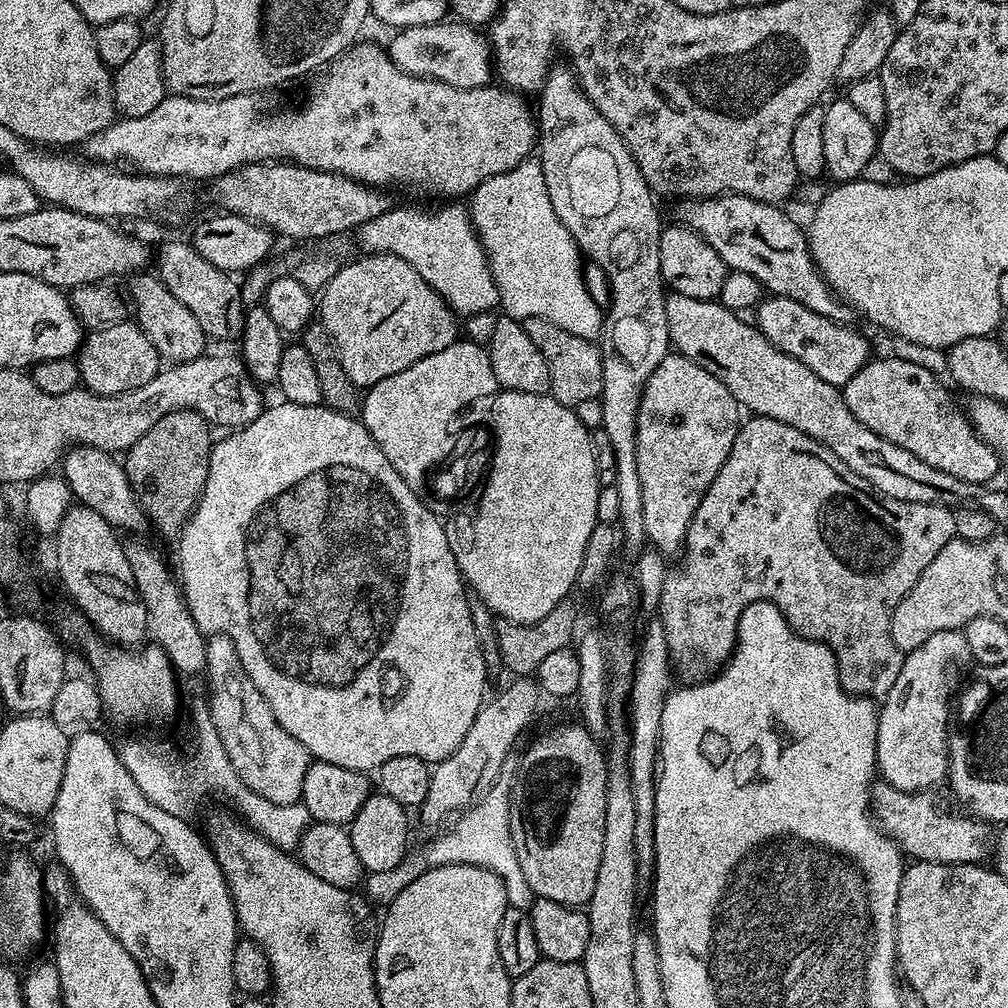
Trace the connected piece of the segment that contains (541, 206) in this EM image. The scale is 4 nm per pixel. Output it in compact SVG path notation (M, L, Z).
M539 159L523 160L514 166L514 170L486 178L471 193L471 200L472 226L480 237L480 245L484 247L492 277L498 286L499 307L504 308L503 315L521 322L526 318L546 318L546 322L554 322L554 326L562 326L562 330L570 330L570 334L578 334L578 338L599 341L602 336L602 309L586 290L580 249L570 230L566 230L558 214L554 214L554 206L550 206L550 194L546 190L546 178Z

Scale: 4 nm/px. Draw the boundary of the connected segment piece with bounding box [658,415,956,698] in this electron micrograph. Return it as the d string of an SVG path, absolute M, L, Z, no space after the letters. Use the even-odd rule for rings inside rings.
M753 415L748 419L741 423L740 430L734 438L734 446L722 470L718 470L714 482L710 482L710 486L704 491L704 497L700 500L698 510L690 522L682 549L684 561L669 571L658 593L660 624L664 627L662 635L668 644L671 659L675 661L675 671L677 668L682 675L692 676L688 678L704 678L715 673L731 657L736 647L736 627L742 610L746 610L746 606L754 602L765 600L778 606L786 622L799 636L828 645L828 649L836 655L840 681L850 696L883 698L898 679L905 658L905 653L900 652L890 638L890 618L894 614L894 606L898 606L898 602L902 602L902 598L914 586L914 582L922 578L922 570L926 570L926 566L934 562L934 554L938 554L938 550L942 550L942 546L946 546L946 542L950 542L956 536L956 517L953 509L944 508L941 504L902 502L886 498L886 494L874 490L874 486L870 486L866 478L858 478L858 474L854 474L854 470L850 470L850 466L846 466L846 462L842 462L842 458L838 458L825 444L820 444L814 438L794 430L794 426L786 426L765 416Z

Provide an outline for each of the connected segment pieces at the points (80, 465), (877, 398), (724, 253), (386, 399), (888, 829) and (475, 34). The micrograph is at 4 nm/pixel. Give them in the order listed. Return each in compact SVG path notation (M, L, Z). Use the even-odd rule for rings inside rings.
M73 446L63 453L62 479L68 486L68 491L76 496L81 505L95 512L103 511L113 525L124 528L140 528L146 524L146 517L140 504L136 501L134 490L130 486L128 476L124 473L123 463L113 453L103 452L97 448L87 446ZM104 496L104 505L100 505L100 499Z
M891 354L885 356L885 360L869 359L862 370L858 370L858 374L844 384L844 401L846 406L850 406L850 414L854 414L862 426L874 430L874 434L894 442L894 446L902 446L902 450L910 450L910 454L934 466L934 470L946 470L946 474L954 474L954 478L962 478L962 482L971 484L987 485L992 482L1000 472L1000 460L994 449L973 430L967 415L956 409L956 400L944 389L944 380L911 362L900 361Z
M710 196L704 199L688 198L676 208L676 216L681 225L697 232L706 243L717 252L722 262L736 274L750 274L757 280L761 289L767 290L773 296L785 296L794 302L802 302L806 310L814 310L814 314L822 314L831 320L847 321L850 313L849 305L843 303L832 291L827 280L820 274L820 269L812 260L812 252L808 249L808 237L803 227L799 228L783 211L783 207L766 202L758 202L745 196Z
M460 338L446 350L438 350L367 389L362 400L362 423L390 466L398 470L402 482L418 488L425 481L425 469L440 460L448 445L444 436L452 412L462 410L466 402L489 399L497 388L487 351Z
M883 782L870 789L870 808L884 835L896 841L905 857L926 864L979 864L990 856L990 832L979 819L960 812L939 812L928 794L903 792Z
M441 22L401 28L389 44L386 51L390 59L404 72L412 76L422 76L437 80L455 88L487 88L494 80L494 61L492 45L483 31L463 22Z

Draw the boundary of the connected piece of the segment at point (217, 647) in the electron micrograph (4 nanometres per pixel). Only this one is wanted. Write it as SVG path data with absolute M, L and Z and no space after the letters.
M221 632L209 635L206 640L206 656L208 692L212 695L210 698L207 697L206 703L218 732L218 738L222 740L222 746L230 758L230 766L234 766L238 778L245 786L254 794L266 798L266 802L301 803L302 782L306 782L306 770L310 763L306 746L302 746L302 742L298 742L298 738L294 738L290 734L286 734L286 730L282 730L278 718L274 718L274 710L270 710L266 698L262 698L258 686L254 686L254 682L250 682L250 674L246 674L246 670L238 658L238 649L229 636Z

